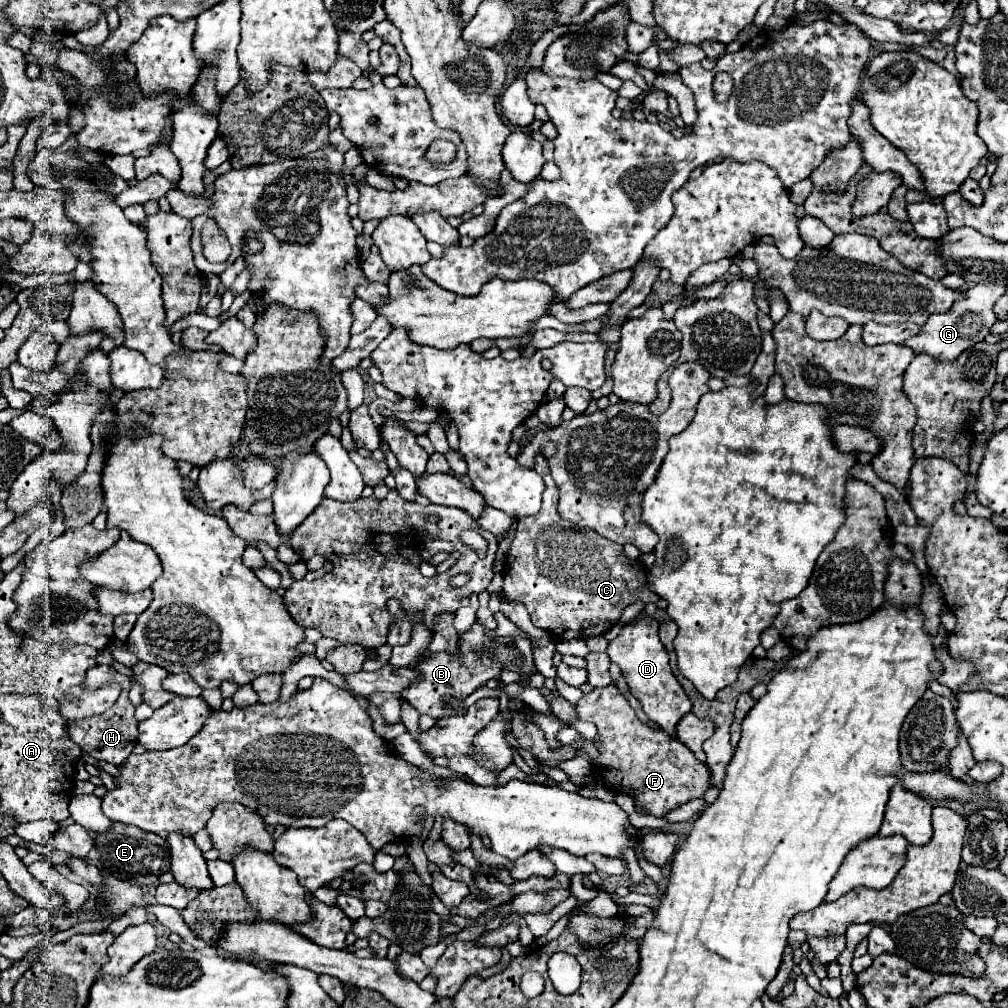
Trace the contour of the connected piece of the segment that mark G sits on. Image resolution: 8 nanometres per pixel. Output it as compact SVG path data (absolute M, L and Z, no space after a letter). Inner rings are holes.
M979 283L975 287L969 287L967 291L963 291L963 299L956 301L947 313L931 313L927 323L921 327L921 333L907 339L905 345L915 349L915 353L929 353L931 357L941 361L957 359L965 349L983 341L991 333L991 327L999 321L993 313L993 305L1003 293L1003 283Z

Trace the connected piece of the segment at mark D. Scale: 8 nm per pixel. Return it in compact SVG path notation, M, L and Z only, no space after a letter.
M641 611L633 621L621 627L619 635L609 643L607 655L613 663L621 667L621 673L631 693L643 705L647 717L655 721L665 733L675 735L675 725L685 713L691 711L691 701L669 667L669 655L657 637L657 629L659 629L659 621L647 615L645 611Z

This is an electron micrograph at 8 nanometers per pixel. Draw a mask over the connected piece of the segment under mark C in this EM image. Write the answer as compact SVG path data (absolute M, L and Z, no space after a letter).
M537 457L535 471L545 481L543 505L533 517L517 521L517 535L503 561L503 595L507 603L523 603L531 615L531 623L547 629L561 641L607 633L619 621L623 609L637 599L657 603L659 595L649 589L647 569L641 561L629 559L619 543L597 535L593 529L577 527L559 517L559 489L545 457Z

